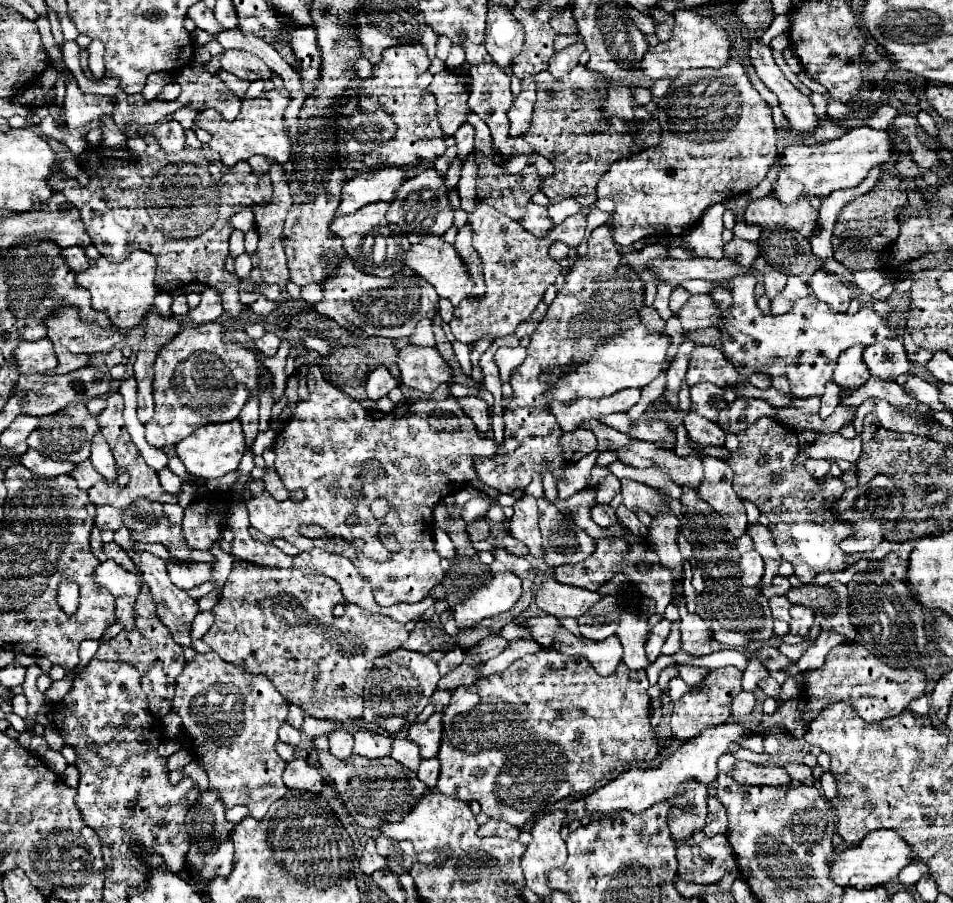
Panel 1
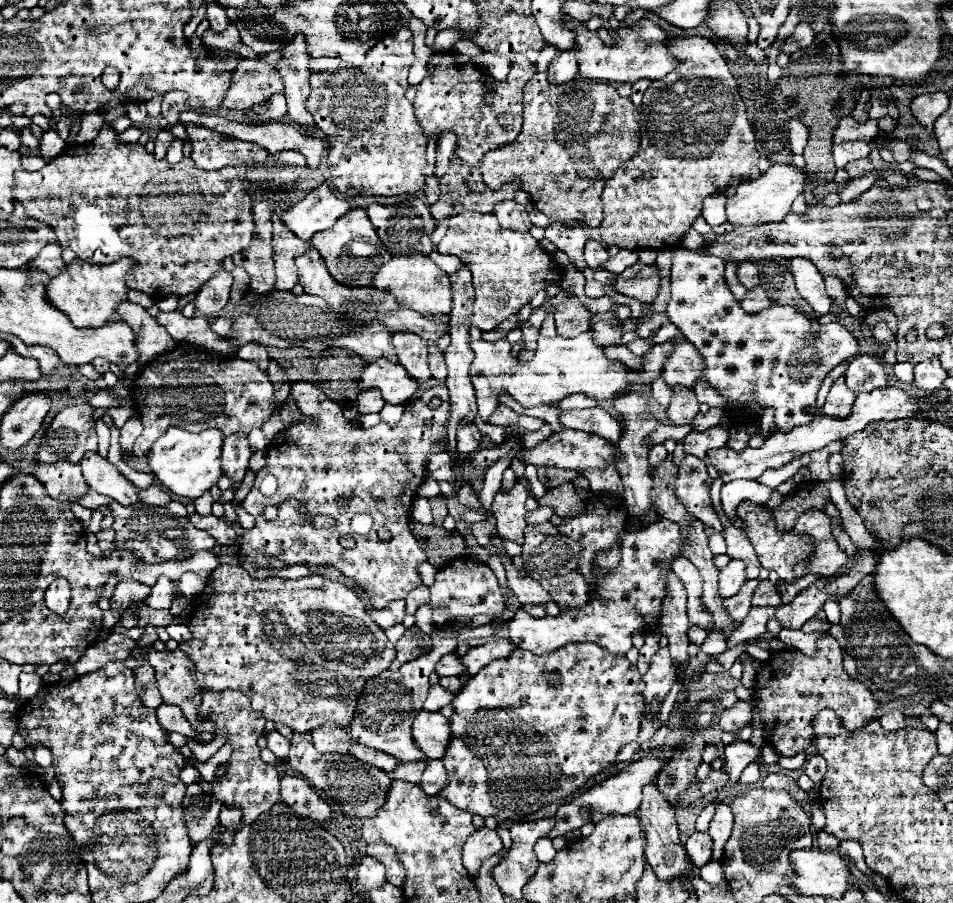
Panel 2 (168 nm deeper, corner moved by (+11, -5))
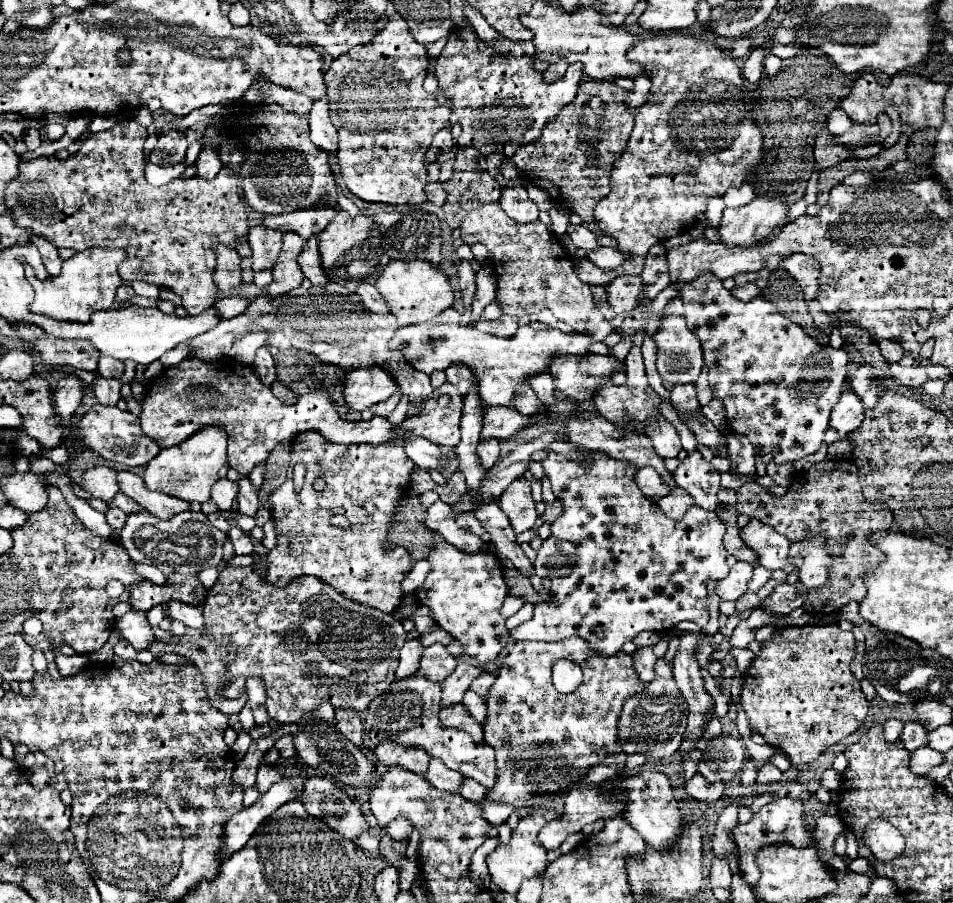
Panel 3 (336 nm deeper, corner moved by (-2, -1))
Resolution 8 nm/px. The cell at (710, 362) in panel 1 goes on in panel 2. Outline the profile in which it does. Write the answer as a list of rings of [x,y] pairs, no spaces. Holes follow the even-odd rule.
[[[683,336],[673,338],[673,352],[667,356],[663,364],[663,378],[669,386],[685,386],[691,388],[703,372],[703,358],[695,352],[695,346],[691,346]]]

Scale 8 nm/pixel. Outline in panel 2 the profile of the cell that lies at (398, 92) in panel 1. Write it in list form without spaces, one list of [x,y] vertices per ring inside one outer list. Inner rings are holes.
[[[405,26],[393,28],[391,32],[403,34],[379,40],[367,52],[363,68],[337,70],[337,76],[327,72],[311,74],[307,110],[325,132],[333,128],[341,130],[341,134],[325,136],[329,142],[327,164],[333,186],[347,196],[417,194],[425,186],[423,168],[427,166],[427,136],[421,130],[413,104],[405,98],[407,72],[415,60],[413,34],[407,34],[411,30]]]

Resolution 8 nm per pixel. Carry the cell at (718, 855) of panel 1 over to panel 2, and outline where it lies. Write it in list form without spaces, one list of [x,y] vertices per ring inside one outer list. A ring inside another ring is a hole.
[[[655,782],[643,788],[643,800],[641,800],[637,814],[641,820],[641,830],[647,838],[645,860],[651,864],[659,880],[673,880],[673,878],[685,878],[687,874],[695,874],[695,868],[689,864],[689,858],[683,854],[683,848],[681,848],[675,809],[669,804],[669,800],[657,790]]]

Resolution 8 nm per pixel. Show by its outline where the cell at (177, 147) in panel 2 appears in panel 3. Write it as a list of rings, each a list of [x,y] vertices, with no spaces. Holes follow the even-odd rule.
[[[178,162],[174,166],[154,166],[154,164],[148,164],[146,166],[146,180],[150,184],[154,184],[154,186],[162,186],[162,184],[168,184],[174,178],[178,178],[184,170],[186,170],[186,162]]]

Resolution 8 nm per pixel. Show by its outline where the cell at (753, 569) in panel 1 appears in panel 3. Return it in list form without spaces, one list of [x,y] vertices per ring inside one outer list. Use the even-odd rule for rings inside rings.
[[[736,562],[730,568],[728,576],[718,582],[718,588],[716,588],[718,596],[722,600],[738,600],[746,592],[746,586],[748,586],[748,582],[752,578],[752,572],[754,572],[754,568],[750,564]]]

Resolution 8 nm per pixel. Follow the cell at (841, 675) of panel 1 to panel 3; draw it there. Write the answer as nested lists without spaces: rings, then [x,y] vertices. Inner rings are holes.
[[[786,626],[762,644],[762,654],[756,656],[744,674],[742,710],[748,716],[750,728],[758,730],[770,746],[788,754],[796,766],[814,762],[826,748],[856,732],[868,714],[868,700],[850,672],[854,640],[840,634],[852,632],[844,632],[838,626]]]

